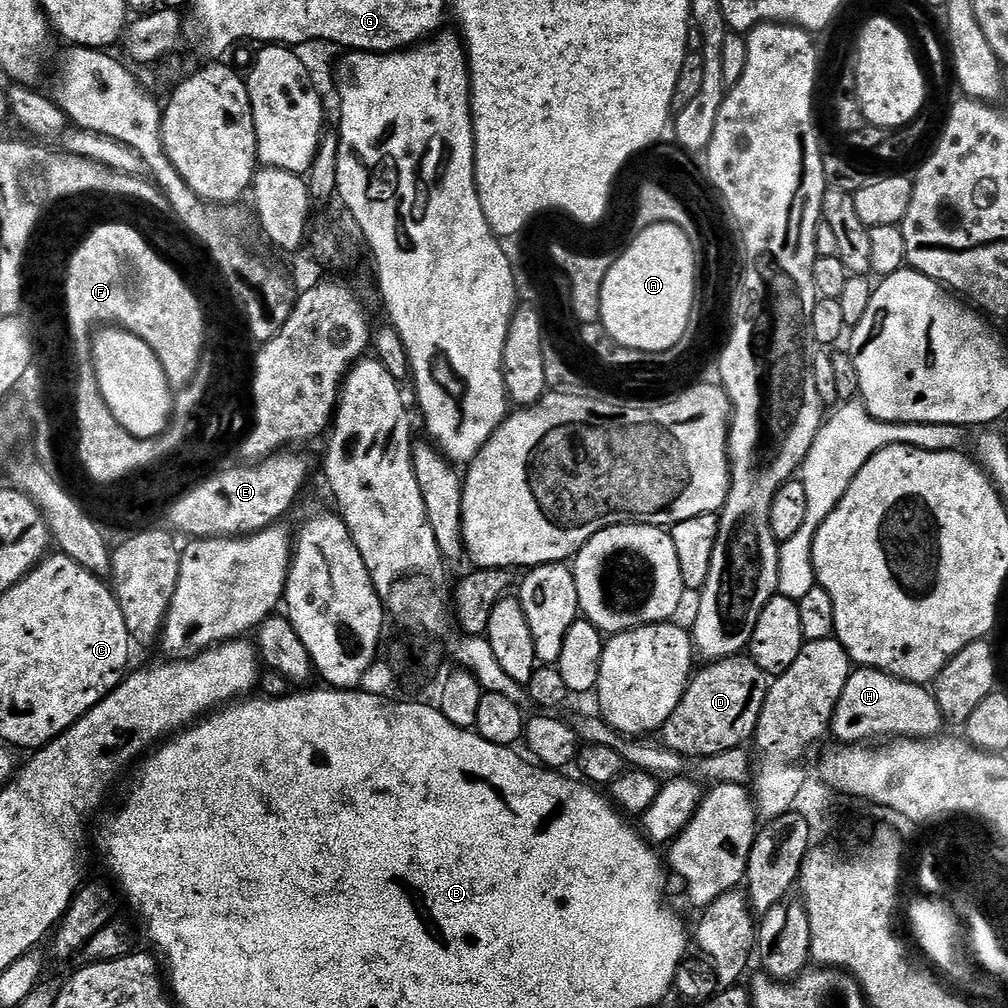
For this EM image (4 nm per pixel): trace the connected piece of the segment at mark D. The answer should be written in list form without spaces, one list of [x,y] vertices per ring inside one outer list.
[[[747,654],[727,656],[725,660],[713,660],[703,666],[705,668],[701,672],[699,669],[693,675],[674,714],[660,729],[660,735],[662,735],[660,740],[664,747],[682,754],[685,758],[713,756],[725,750],[743,747],[748,741],[751,741],[755,737],[758,718],[761,716],[762,706],[765,704],[770,685],[768,673],[762,671]]]

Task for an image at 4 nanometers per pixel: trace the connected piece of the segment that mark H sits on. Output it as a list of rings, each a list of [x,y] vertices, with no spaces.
[[[857,667],[846,682],[845,689],[842,690],[840,701],[838,702],[834,714],[832,715],[831,735],[837,736],[841,745],[864,744],[865,742],[880,742],[885,738],[907,738],[909,740],[926,740],[936,738],[941,735],[946,721],[936,699],[925,685],[911,684],[905,680],[899,680],[897,676],[887,676],[884,672],[879,672],[877,668]]]

